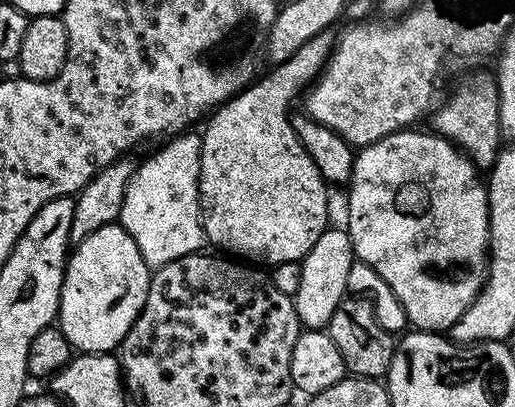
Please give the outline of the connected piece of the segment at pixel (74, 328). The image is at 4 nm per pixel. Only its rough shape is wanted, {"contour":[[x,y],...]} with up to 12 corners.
{"contour":[[119,223],[65,262],[59,328],[77,353],[113,353],[151,270]]}

